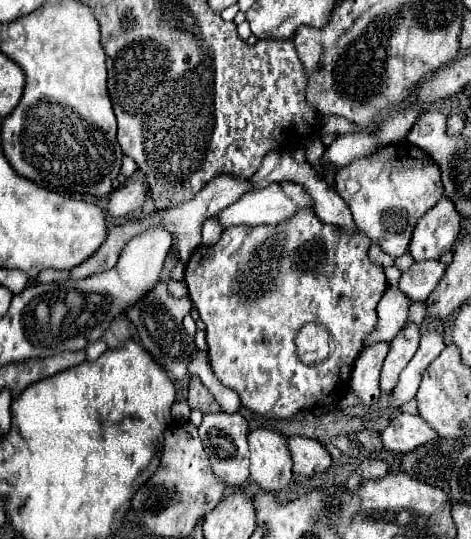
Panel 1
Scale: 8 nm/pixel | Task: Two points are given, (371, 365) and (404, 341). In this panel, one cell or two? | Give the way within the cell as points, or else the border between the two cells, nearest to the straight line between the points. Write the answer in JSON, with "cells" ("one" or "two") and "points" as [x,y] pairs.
{"cells":"two","points":[[383,396],[383,393],[380,389],[380,373],[382,370],[383,362],[385,361],[385,358],[387,357],[387,354],[390,350],[390,341]]}

